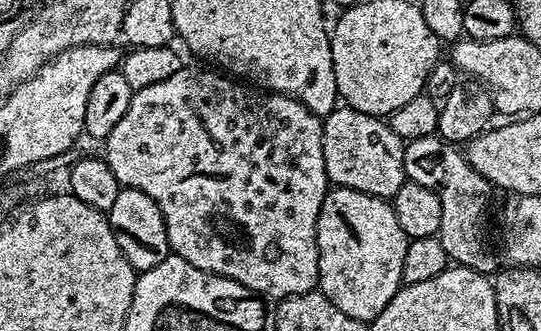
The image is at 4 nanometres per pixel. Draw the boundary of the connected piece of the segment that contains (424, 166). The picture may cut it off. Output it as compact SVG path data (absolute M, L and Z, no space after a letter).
M436 134L410 140L405 144L404 172L406 179L439 193L442 203L442 221L438 236L450 261L477 273L492 275L499 264L489 254L485 242L487 202L493 187L489 180L469 165L466 155L456 146Z

